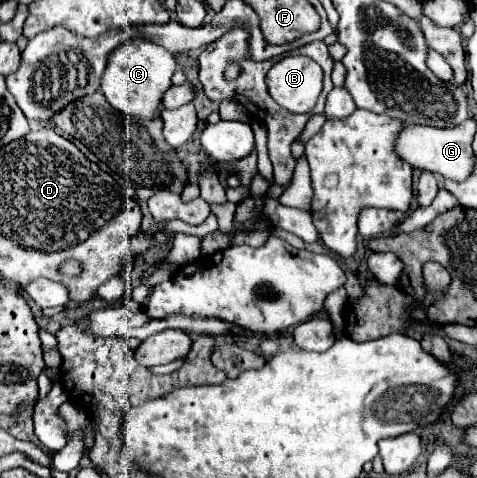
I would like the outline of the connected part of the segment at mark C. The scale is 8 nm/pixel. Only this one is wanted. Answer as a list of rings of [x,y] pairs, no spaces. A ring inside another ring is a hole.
[[[142,37],[128,39],[110,53],[110,61],[102,75],[102,93],[118,111],[132,117],[152,119],[160,109],[162,95],[170,87],[170,77],[174,75],[176,67],[178,65],[174,61],[174,55],[162,45]]]

